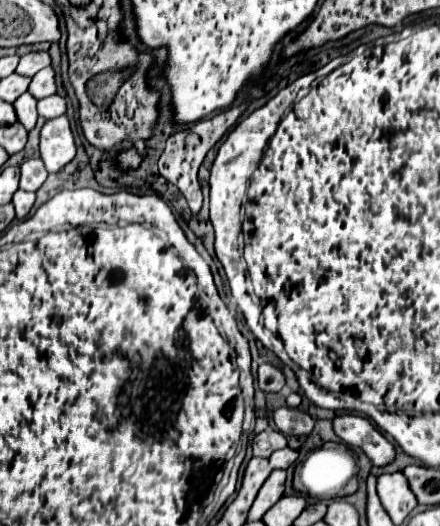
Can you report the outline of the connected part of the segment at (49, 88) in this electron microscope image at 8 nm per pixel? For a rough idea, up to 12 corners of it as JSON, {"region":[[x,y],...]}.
{"region":[[54,70],[32,76],[28,92],[40,100],[56,92]]}

